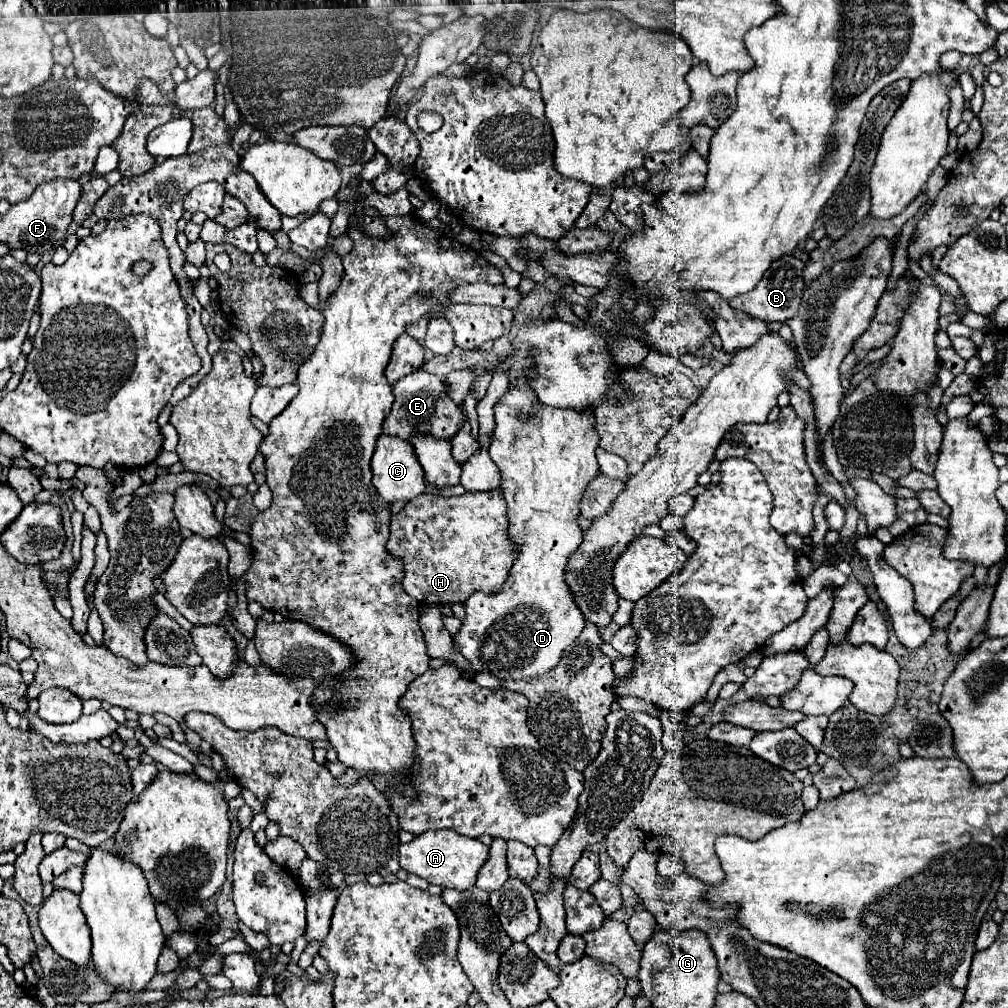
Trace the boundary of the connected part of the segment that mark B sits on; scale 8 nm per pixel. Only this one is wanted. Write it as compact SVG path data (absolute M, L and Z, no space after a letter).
M783 255L781 259L777 259L777 263L779 263L777 273L771 269L769 273L763 275L763 279L755 285L755 289L751 289L745 295L739 295L739 297L731 299L729 301L731 309L743 311L749 317L755 317L755 319L761 319L761 321L767 321L767 323L773 323L773 321L785 323L787 319L791 319L797 313L797 307L799 307L799 301L801 301L801 293L805 289L805 281L803 281L805 263L799 261L793 255Z

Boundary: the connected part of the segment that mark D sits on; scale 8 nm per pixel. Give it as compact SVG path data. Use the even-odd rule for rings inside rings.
M519 379L513 383L513 389L509 389L495 405L495 437L489 445L489 455L493 459L493 463L499 467L501 471L501 493L503 493L503 499L507 503L507 519L509 519L509 541L515 545L515 551L517 551L517 559L513 561L511 569L509 569L509 577L503 585L503 591L497 593L497 595L485 595L485 593L473 593L469 597L469 601L465 603L465 611L467 611L467 619L461 623L461 629L459 633L453 637L453 641L459 645L459 651L463 653L463 657L473 665L475 671L489 671L493 673L497 679L531 679L531 677L541 677L541 673L547 673L547 669L553 669L557 663L559 663L559 657L561 653L579 637L579 633L583 631L585 627L585 619L583 619L583 613L581 609L577 607L575 603L575 597L569 589L569 585L565 583L565 565L569 561L569 557L579 549L581 541L583 541L583 529L579 527L577 523L577 517L579 517L579 501L581 501L581 495L583 491L587 489L587 485L595 479L595 475L599 473L599 465L595 461L595 445L599 445L599 435L595 433L595 417L591 417L591 411L587 413L575 413L573 409L567 411L567 409L553 409L553 407L543 407L539 405L539 401L535 401L535 397L531 397L531 393L527 393L527 383L525 379ZM517 409L531 409L531 413L535 413L537 417L533 417L529 423L527 423L527 429L523 429L523 421L515 421L515 411Z

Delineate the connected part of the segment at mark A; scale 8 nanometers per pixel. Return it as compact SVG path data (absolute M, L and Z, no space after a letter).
M453 829L427 831L423 835L417 835L411 843L399 845L401 869L419 875L433 885L451 889L469 889L471 885L475 885L475 877L483 867L483 863L487 861L487 857L489 857L487 845L483 845L479 839L453 833Z

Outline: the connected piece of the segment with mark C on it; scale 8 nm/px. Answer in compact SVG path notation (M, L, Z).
M381 433L375 445L375 453L371 459L371 469L373 469L373 485L379 491L379 495L391 503L395 503L397 499L413 499L417 495L421 495L425 491L425 473L423 467L419 465L413 447L395 437L395 435L385 435Z

